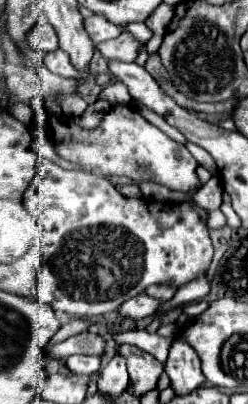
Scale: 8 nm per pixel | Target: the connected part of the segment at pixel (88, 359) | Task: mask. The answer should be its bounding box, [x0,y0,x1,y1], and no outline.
[65,354,101,374]

